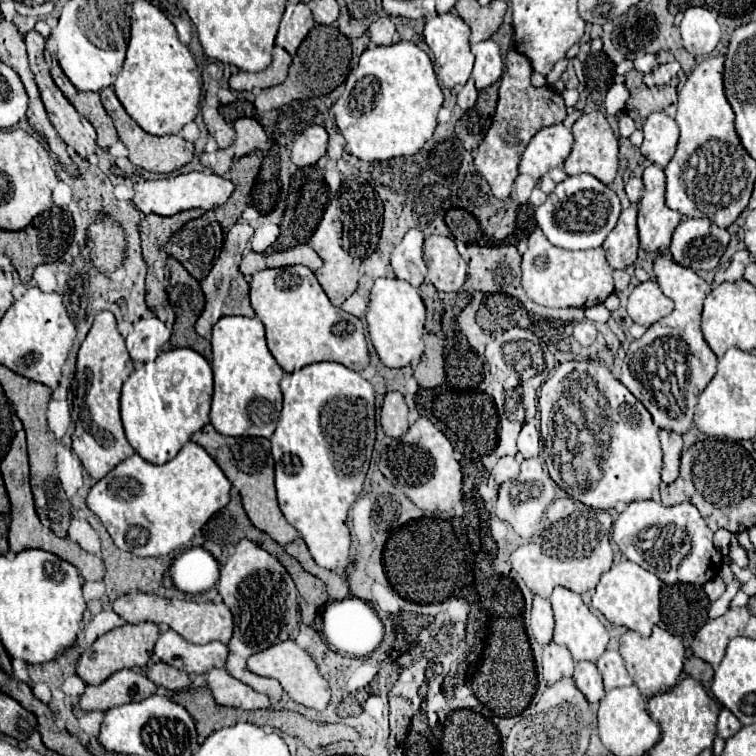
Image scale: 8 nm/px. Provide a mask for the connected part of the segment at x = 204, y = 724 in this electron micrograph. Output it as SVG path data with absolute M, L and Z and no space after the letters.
M200 686L192 692L190 690L176 692L172 700L190 712L190 716L196 722L196 730L202 738L210 736L214 730L220 730L222 726L232 726L236 722L246 720L246 712L218 706L206 686Z

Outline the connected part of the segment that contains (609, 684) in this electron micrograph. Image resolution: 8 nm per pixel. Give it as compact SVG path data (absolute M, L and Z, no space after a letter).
M608 650L602 654L602 658L598 658L596 662L602 678L604 678L604 690L612 690L618 686L630 686L632 684L632 676L626 672L626 666L622 662L620 652L616 650Z

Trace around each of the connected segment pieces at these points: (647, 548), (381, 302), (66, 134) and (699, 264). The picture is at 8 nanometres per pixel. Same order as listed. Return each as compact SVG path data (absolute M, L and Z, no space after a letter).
M654 500L632 502L614 522L612 538L628 560L654 572L664 584L684 582L702 586L722 566L722 554L712 544L712 530L692 502L680 502L676 506L662 506Z
M378 278L370 292L366 320L368 320L372 344L380 356L380 360L386 366L402 368L422 356L422 352L424 352L422 334L424 334L424 322L426 322L426 306L424 306L420 294L416 292L416 288L410 286L406 280Z
M30 30L26 34L26 50L29 59L30 69L34 74L36 84L38 84L38 90L42 94L42 102L44 102L44 107L48 113L50 122L54 124L56 132L60 134L60 138L72 146L82 158L88 158L90 154L94 154L96 150L96 132L92 128L92 124L82 124L82 116L76 112L76 108L66 100L66 96L58 90L58 86L54 84L52 76L50 76L50 66L46 64L44 60L44 46L46 46L46 40L40 32L36 30Z
M684 218L672 234L670 254L678 264L696 272L712 270L720 262L728 242L728 230L714 226L708 218Z

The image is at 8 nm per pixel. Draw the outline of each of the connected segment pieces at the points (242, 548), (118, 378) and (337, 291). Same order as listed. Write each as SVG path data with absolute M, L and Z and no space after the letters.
M240 540L236 544L236 552L220 568L218 592L234 616L234 636L228 642L230 656L226 670L240 682L246 682L250 688L266 694L270 700L280 700L284 692L280 682L252 674L246 668L246 660L252 654L270 648L272 644L294 640L298 636L298 590L290 574L272 554L262 550L258 544Z
M104 310L94 318L94 324L78 350L76 366L76 430L72 436L72 448L78 454L84 470L94 478L102 480L116 464L134 454L128 444L120 420L120 390L124 380L132 374L132 358L126 350L124 338L116 328L116 318L112 312Z
M350 176L342 182L340 190L324 210L320 224L310 236L308 244L324 260L324 266L316 272L320 286L334 306L342 302L358 286L358 266L376 248L382 230L382 202L374 188L360 176Z

